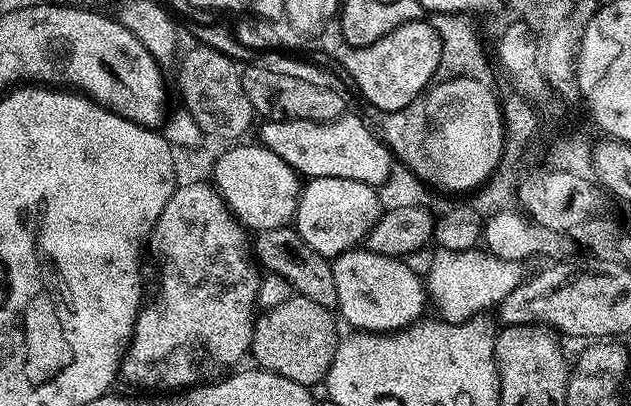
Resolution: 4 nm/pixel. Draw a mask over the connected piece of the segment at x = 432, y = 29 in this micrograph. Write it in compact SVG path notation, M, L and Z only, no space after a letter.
M427 20L404 21L368 47L350 47L340 37L328 45L329 53L352 77L366 103L386 112L406 107L435 80L444 62L443 43L435 24Z

